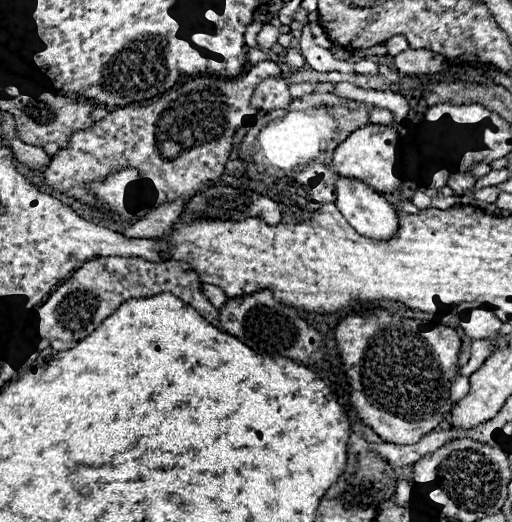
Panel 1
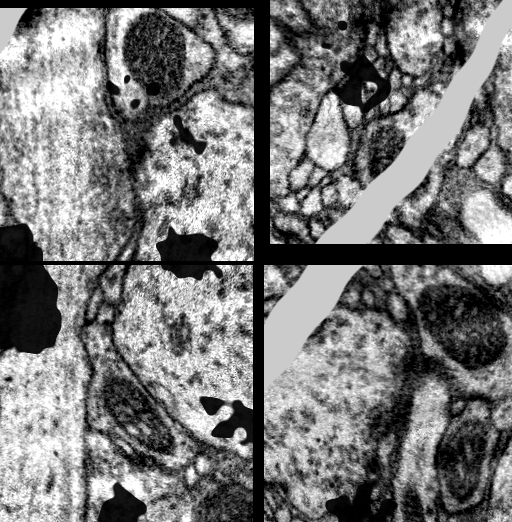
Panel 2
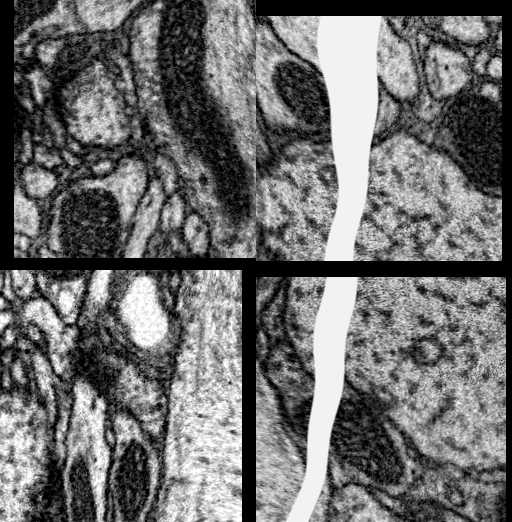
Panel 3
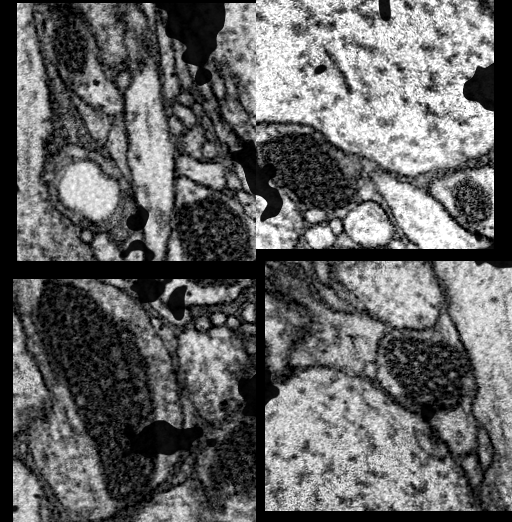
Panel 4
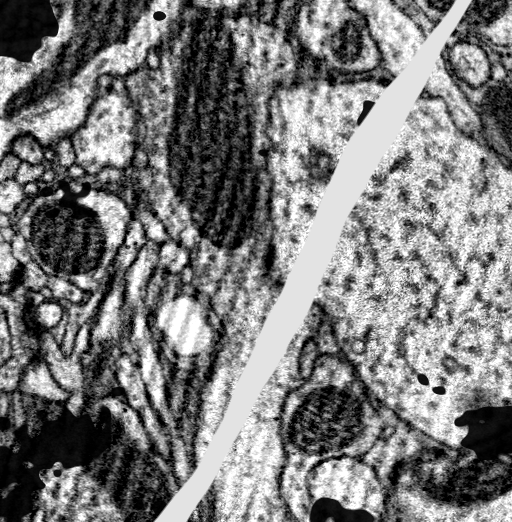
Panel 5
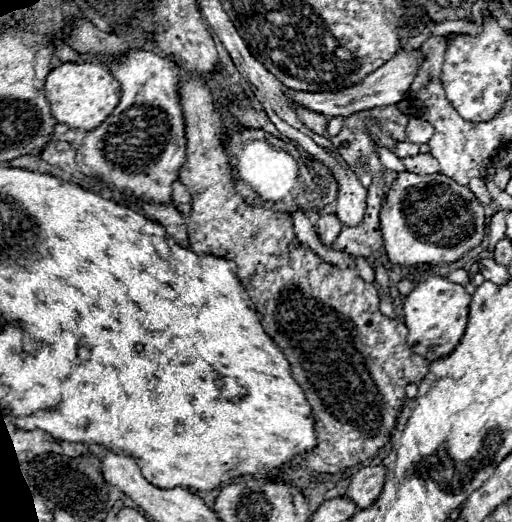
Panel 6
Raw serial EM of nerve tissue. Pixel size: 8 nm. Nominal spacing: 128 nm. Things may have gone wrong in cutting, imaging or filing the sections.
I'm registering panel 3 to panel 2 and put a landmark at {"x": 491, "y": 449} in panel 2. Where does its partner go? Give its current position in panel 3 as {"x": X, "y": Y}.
{"x": 148, "y": 477}

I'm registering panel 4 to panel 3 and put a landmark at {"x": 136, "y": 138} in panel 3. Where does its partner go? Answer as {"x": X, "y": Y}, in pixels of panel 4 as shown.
{"x": 173, "y": 347}

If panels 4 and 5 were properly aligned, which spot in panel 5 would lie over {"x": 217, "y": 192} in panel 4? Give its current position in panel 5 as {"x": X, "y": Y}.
{"x": 54, "y": 275}

